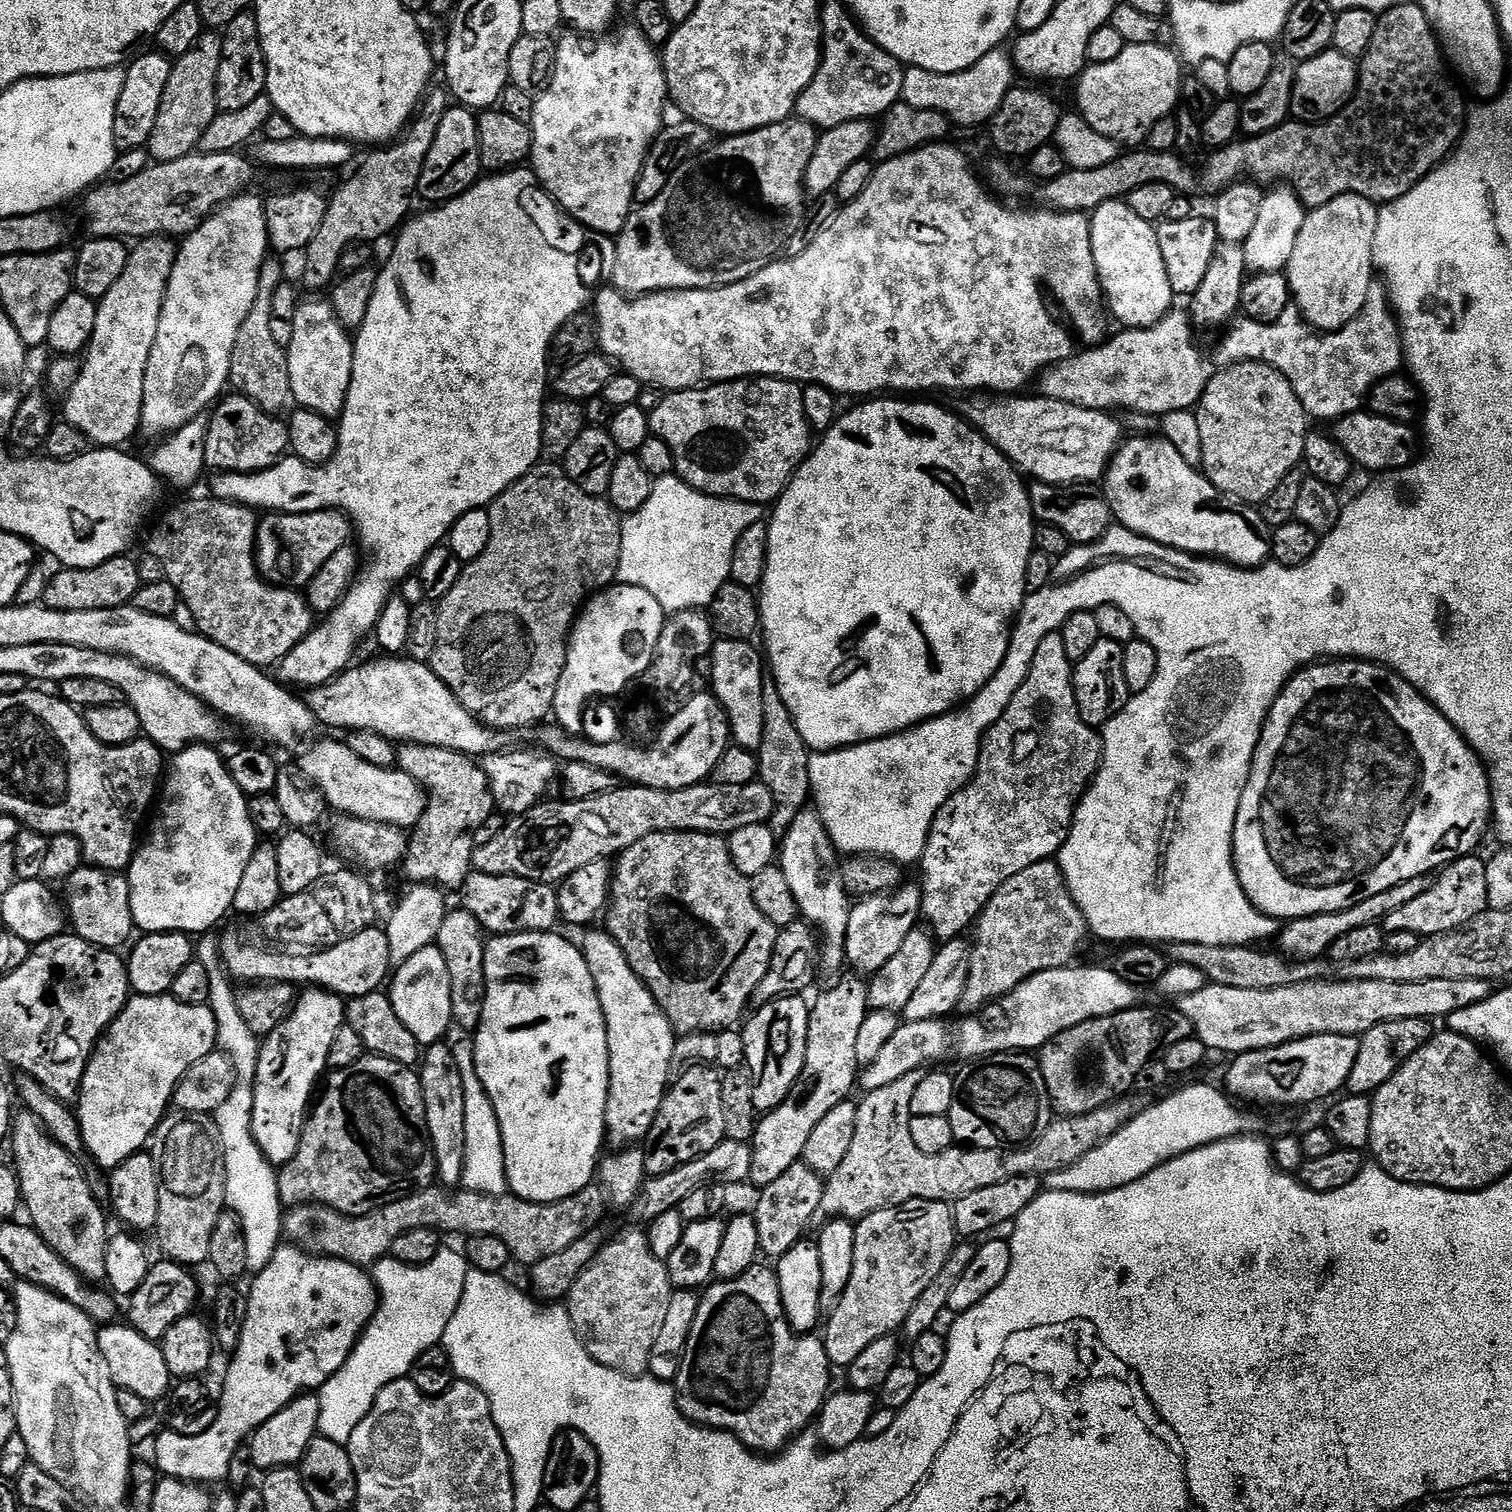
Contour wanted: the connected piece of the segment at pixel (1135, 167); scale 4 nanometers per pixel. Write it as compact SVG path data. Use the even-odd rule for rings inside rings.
M1128 150L1117 155L1115 160L1106 162L1106 166L1097 168L1073 168L1053 180L1045 180L1039 185L1040 200L1045 209L1054 212L1083 212L1091 214L1098 206L1106 202L1124 200L1130 190L1138 190L1138 186L1146 186L1150 182L1162 182L1175 188L1177 193L1191 193L1192 172L1185 161L1175 151L1150 152L1147 150Z

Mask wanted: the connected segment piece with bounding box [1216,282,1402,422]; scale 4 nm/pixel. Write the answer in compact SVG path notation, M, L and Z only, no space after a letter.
M1380 282L1372 283L1363 310L1345 328L1339 328L1337 332L1321 334L1319 331L1313 330L1302 319L1299 311L1295 307L1289 306L1286 314L1282 314L1282 318L1278 318L1274 322L1263 324L1240 318L1224 334L1225 336L1220 340L1220 345L1216 348L1217 365L1240 364L1244 360L1268 364L1287 378L1294 394L1298 396L1298 402L1302 404L1304 411L1313 421L1335 422L1346 414L1361 411L1370 389L1379 380L1397 375L1402 368L1400 326L1392 311L1388 289Z

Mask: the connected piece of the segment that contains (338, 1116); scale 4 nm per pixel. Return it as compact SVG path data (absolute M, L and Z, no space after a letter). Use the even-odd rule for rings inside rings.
M365 1054L354 1066L327 1073L322 1091L304 1121L298 1154L279 1169L276 1178L281 1205L324 1204L344 1216L365 1216L375 1208L433 1187L435 1180L436 1159L428 1140L419 1075L409 1065L371 1054Z

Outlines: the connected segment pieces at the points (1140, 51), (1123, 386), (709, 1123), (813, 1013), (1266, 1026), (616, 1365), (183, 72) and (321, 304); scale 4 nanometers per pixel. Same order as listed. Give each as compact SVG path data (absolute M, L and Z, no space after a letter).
M1125 44L1122 54L1105 64L1089 64L1078 77L1076 104L1078 115L1098 134L1124 146L1136 146L1147 137L1148 131L1164 116L1172 116L1182 100L1182 61L1171 47L1158 44Z
M1173 310L1168 315L1162 317L1158 323L1149 328L1138 328L1135 330L1120 330L1116 337L1105 339L1103 343L1098 344L1096 347L1085 347L1080 352L1077 351L1071 358L1064 360L1060 364L1056 364L1053 368L1046 368L1040 373L1038 377L1039 395L1046 398L1054 398L1054 402L1070 402L1074 406L1082 406L1090 410L1098 410L1099 412L1108 412L1109 410L1116 410L1112 408L1124 408L1125 413L1140 413L1142 415L1154 415L1163 417L1171 412L1186 412L1195 409L1196 405L1200 403L1200 396L1206 390L1206 386L1212 380L1214 365L1210 361L1204 360L1204 356L1200 353L1200 348L1196 345L1197 333L1194 331L1194 325L1187 313L1184 310Z
M688 1066L669 1083L662 1106L642 1141L644 1171L648 1176L670 1174L702 1154L710 1154L726 1138L726 1118L722 1114L721 1073L712 1066Z
M859 975L844 976L833 988L828 988L817 998L808 1010L808 1033L806 1034L806 1058L804 1059L804 1069L798 1078L798 1082L790 1090L790 1094L774 1110L763 1113L757 1119L756 1133L750 1141L752 1145L752 1161L750 1162L750 1174L748 1180L756 1183L757 1189L770 1186L770 1182L775 1182L777 1178L782 1178L790 1166L801 1163L806 1142L810 1134L814 1131L814 1126L834 1110L834 1106L845 1103L848 1096L858 1084L858 1065L854 1054L854 1042L858 1038L858 1030L862 1022L868 1017L868 986Z
M1434 978L1430 982L1382 982L1381 980L1311 980L1270 990L1234 990L1208 984L1198 994L1184 996L1178 1010L1192 1023L1193 1033L1213 1053L1257 1052L1301 1040L1307 1036L1338 1034L1363 1036L1366 1030L1387 1020L1447 1018L1454 1010L1466 1010L1494 991L1493 981L1478 978Z
M628 1228L625 1232L618 1233L613 1240L609 1239L604 1247L601 1248L600 1252L592 1259L590 1266L586 1266L586 1270L582 1270L582 1274L576 1279L571 1290L568 1291L566 1307L570 1314L570 1322L582 1342L582 1346L599 1364L615 1372L621 1372L623 1376L643 1376L648 1372L648 1367L650 1366L650 1350L654 1350L654 1342L658 1342L658 1330L662 1330L662 1322L666 1319L666 1306L670 1302L673 1291L667 1263L658 1258L654 1258L654 1254L650 1250L647 1231L640 1229L639 1232L636 1228Z
M205 30L186 54L175 57L170 82L166 82L166 91L162 94L162 106L158 106L158 119L154 121L154 130L150 130L146 145L155 163L178 162L178 158L191 156L199 149L202 134L206 134L210 122L214 122L218 114L216 79L221 58L222 35L216 30Z
M327 299L297 303L294 334L286 351L292 400L299 407L314 410L329 418L339 417L344 411L344 399L348 397L352 377L353 343L349 329L341 327L336 321L336 315Z

